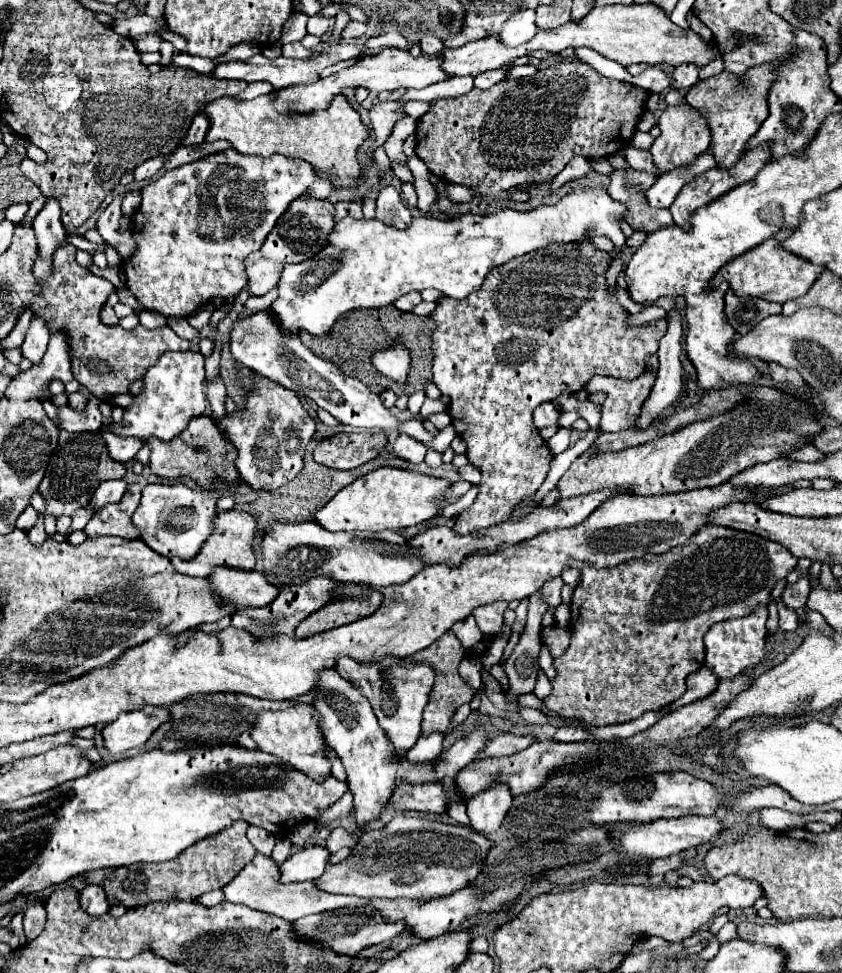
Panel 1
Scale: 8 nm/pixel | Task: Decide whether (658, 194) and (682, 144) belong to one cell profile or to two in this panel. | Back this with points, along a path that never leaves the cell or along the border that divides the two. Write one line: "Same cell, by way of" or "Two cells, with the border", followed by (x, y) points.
Two cells, with the border (659, 175), (671, 172), (673, 169), (676, 169), (681, 165), (686, 165), (687, 163), (694, 161), (698, 156), (701, 156), (705, 151), (708, 150)

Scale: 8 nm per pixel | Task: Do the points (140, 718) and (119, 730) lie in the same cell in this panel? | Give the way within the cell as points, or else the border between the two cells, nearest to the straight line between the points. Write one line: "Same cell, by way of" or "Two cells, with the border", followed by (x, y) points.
Same cell, by way of (129, 720)

